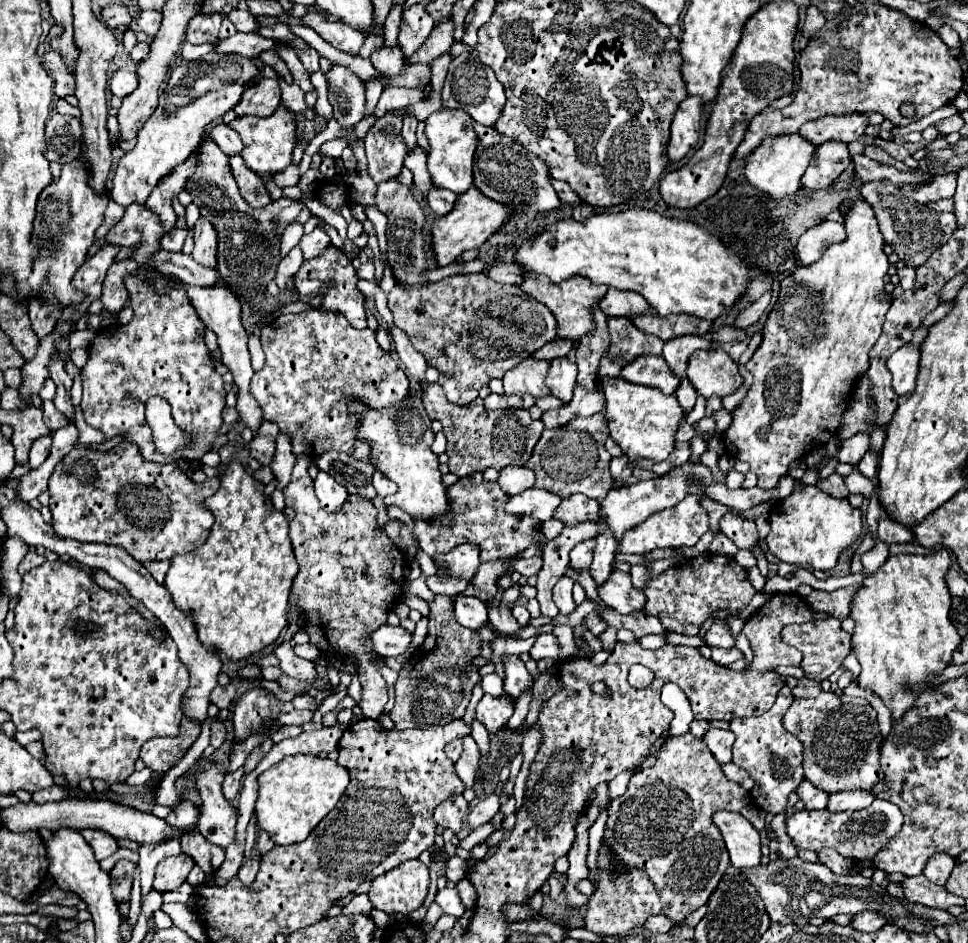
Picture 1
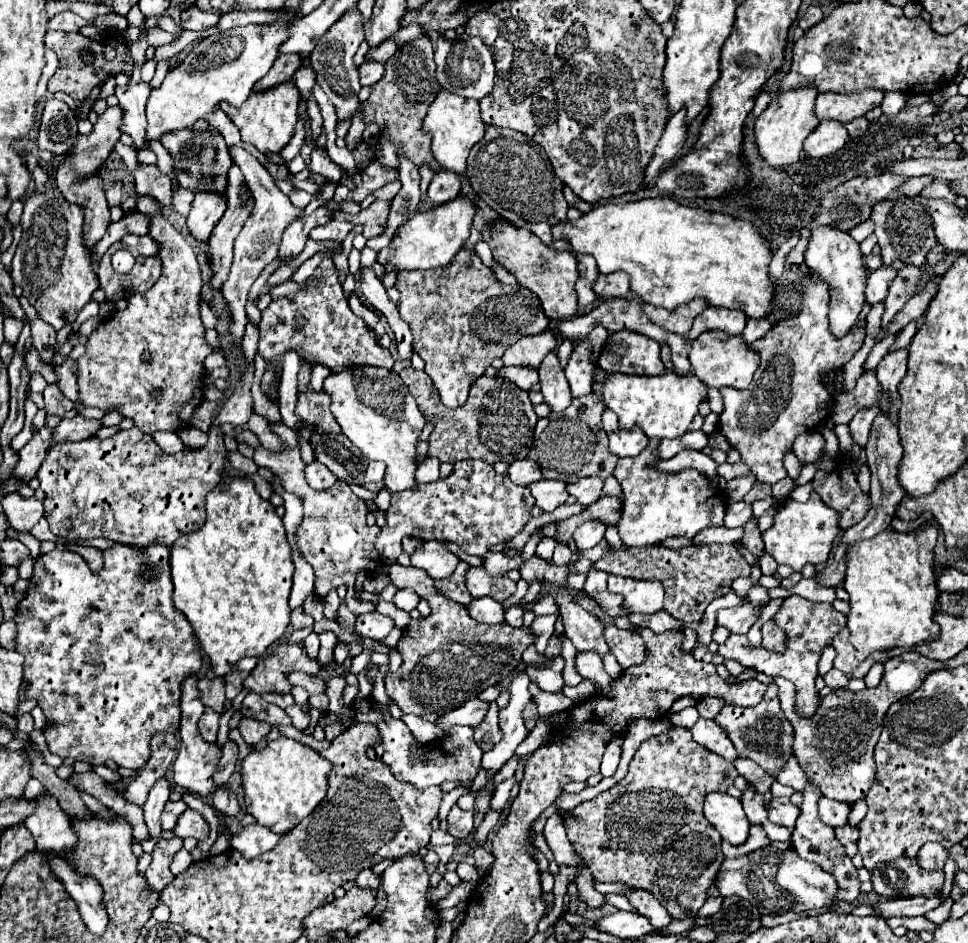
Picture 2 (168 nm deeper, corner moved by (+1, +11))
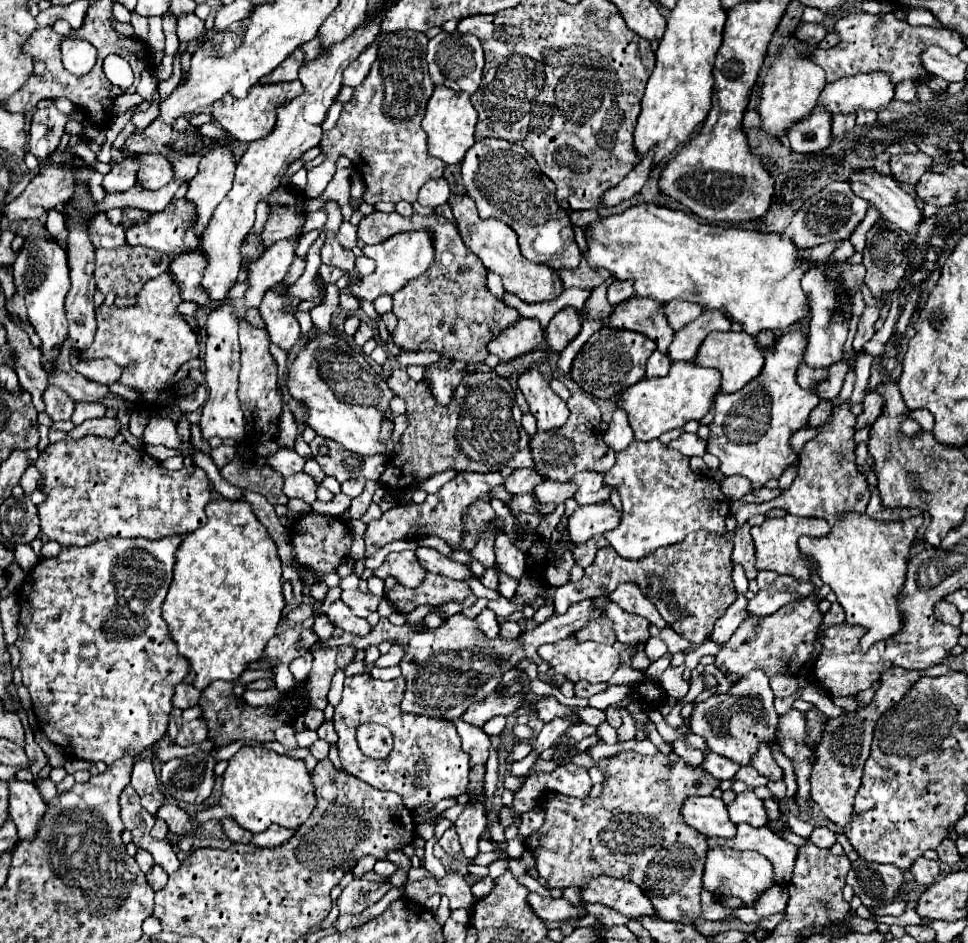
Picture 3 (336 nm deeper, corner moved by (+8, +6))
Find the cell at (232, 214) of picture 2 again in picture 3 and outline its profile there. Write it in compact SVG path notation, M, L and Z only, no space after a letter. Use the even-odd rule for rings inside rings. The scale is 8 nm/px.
M202 249L184 251L172 259L168 269L174 275L174 279L178 281L184 301L194 301L202 307L210 305L208 293L204 291L204 287L200 283L206 265L208 265L208 257L204 257Z

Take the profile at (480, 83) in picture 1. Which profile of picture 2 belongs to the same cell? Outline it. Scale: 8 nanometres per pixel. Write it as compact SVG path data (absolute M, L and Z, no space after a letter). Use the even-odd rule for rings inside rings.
M441 36L435 46L435 64L437 64L437 78L441 88L455 92L463 98L475 98L481 100L493 90L495 82L495 66L493 56L477 36L459 36L455 40L447 40Z

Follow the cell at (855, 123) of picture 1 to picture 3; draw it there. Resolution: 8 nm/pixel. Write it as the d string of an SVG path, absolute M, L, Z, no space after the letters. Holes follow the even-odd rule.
M860 73L828 83L820 93L818 105L832 115L856 111L884 111L894 97L894 85L886 73Z

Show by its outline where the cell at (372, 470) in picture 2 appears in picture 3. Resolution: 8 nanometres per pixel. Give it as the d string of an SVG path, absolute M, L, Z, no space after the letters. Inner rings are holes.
M348 479L342 483L342 493L350 495L350 497L358 497L364 491L366 481L364 479Z

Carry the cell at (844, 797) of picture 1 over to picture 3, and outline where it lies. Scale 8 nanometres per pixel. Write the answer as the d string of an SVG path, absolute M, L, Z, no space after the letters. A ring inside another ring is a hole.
M824 825L814 827L810 839L812 839L812 843L816 843L818 847L826 847L826 849L830 849L830 847L836 843L836 835L834 835L834 831L830 831L830 829L824 827Z

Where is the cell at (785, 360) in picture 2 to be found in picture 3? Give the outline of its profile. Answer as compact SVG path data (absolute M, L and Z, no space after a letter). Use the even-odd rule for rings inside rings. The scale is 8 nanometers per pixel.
M802 331L784 333L772 347L762 349L764 367L758 377L732 395L718 393L714 397L714 421L708 425L708 453L720 459L724 475L744 475L752 481L752 489L760 489L798 461L798 455L790 447L790 437L806 427L810 411L820 401L818 395L810 395L810 391L796 383L796 371L804 361L806 347L808 337Z

